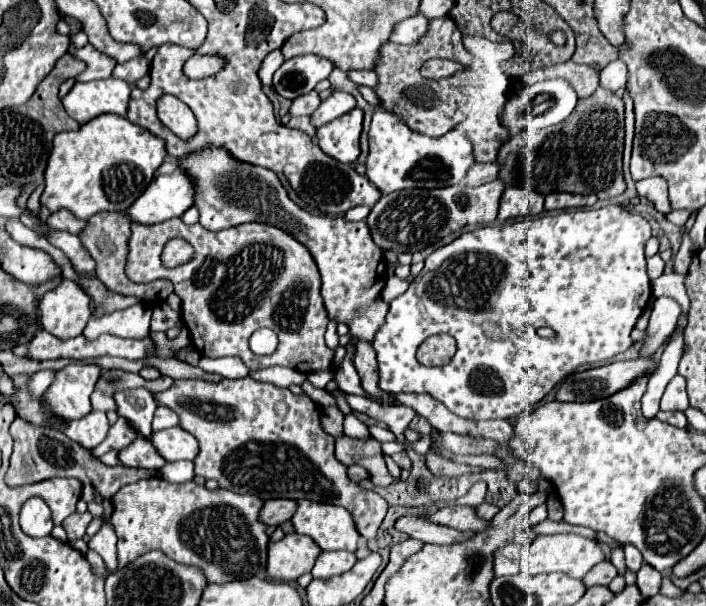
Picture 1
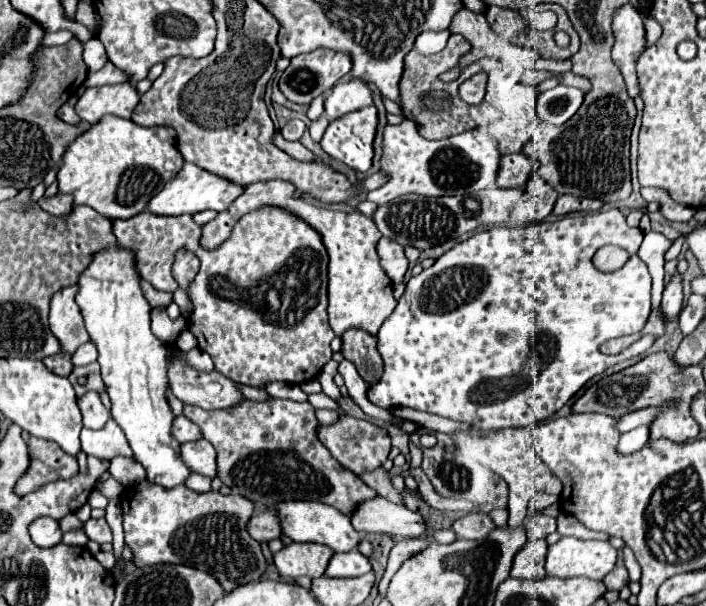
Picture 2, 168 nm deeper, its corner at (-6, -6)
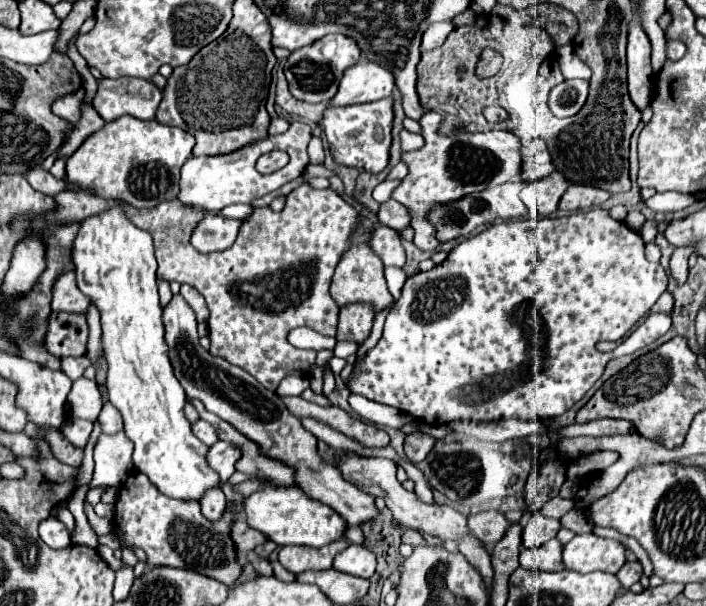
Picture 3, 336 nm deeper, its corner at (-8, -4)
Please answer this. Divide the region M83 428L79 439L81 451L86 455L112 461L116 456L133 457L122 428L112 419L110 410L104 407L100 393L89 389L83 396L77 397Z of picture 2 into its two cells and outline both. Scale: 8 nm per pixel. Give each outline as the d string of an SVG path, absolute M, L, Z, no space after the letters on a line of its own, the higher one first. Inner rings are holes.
M89 389L83 396L77 397L80 413L83 418L83 427L98 430L106 425L111 418L110 410L104 407L100 399L100 393L95 389Z
M111 418L105 426L98 430L82 428L79 439L81 440L81 451L86 455L112 461L116 456L133 457L133 451L128 445L122 428Z

